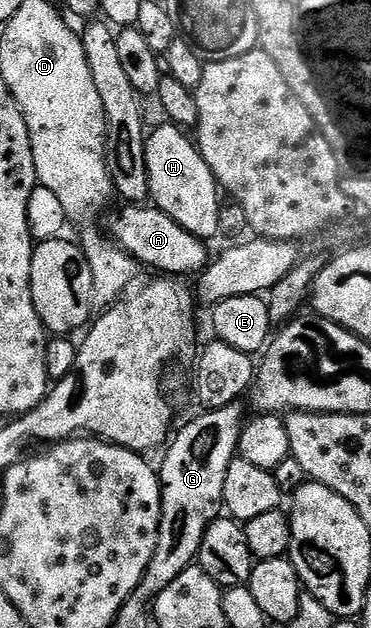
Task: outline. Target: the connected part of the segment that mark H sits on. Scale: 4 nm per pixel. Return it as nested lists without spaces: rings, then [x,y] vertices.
[[[170,121],[163,124],[147,136],[145,145],[145,165],[149,169],[149,189],[151,190],[150,202],[164,211],[181,229],[189,229],[197,238],[211,241],[211,238],[219,231],[219,195],[221,188],[216,183],[209,165],[205,165],[205,157],[201,157],[199,148],[192,136],[182,127],[175,126]]]

